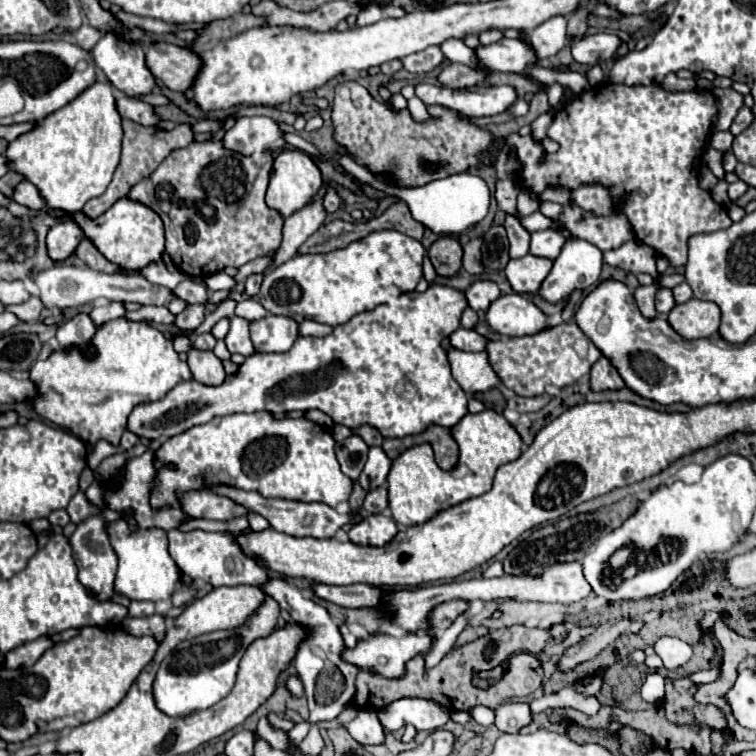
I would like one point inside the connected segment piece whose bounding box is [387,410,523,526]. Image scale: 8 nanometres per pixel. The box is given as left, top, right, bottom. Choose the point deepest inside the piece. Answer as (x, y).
(418, 488)

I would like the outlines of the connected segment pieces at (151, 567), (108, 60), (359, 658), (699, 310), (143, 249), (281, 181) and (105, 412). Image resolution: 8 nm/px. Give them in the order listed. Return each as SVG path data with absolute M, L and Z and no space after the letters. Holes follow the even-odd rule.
M125 520L113 522L107 526L113 550L119 556L119 570L117 570L117 580L115 588L117 594L125 594L131 600L149 600L149 602L159 602L159 600L169 600L181 580L181 568L177 568L175 560L167 552L167 534L161 528L149 528L133 534Z
M105 34L93 48L93 58L107 80L125 96L139 98L157 88L155 76L147 68L145 48L127 44L113 34Z
M409 632L403 638L395 638L389 634L373 634L369 640L361 640L355 650L347 650L345 660L349 660L351 664L357 664L359 668L373 670L373 672L393 678L393 676L403 676L407 660L411 660L413 656L417 656L429 648L431 648L431 638L425 632L417 632L417 634Z
M691 298L685 304L677 304L669 312L667 322L681 338L697 340L697 338L709 338L717 332L719 314L721 312L715 302Z
M121 198L101 216L89 218L89 226L91 228L87 238L109 262L117 264L121 270L139 272L151 262L161 262L161 256L165 252L163 222L151 208L145 208L143 204L137 204L129 198Z
M285 148L273 162L273 172L271 172L271 180L267 186L265 202L271 210L277 210L283 218L287 218L295 214L297 210L305 208L307 204L311 204L315 194L321 190L321 186L323 186L323 176L317 164L313 162L313 158L301 150Z
M121 316L97 326L89 346L59 348L45 360L35 360L29 368L29 380L35 384L37 394L29 406L37 416L69 430L87 444L103 438L117 446L135 406L163 400L169 390L189 378L187 362L179 360L173 344L157 328ZM87 348L95 348L95 352L89 354Z

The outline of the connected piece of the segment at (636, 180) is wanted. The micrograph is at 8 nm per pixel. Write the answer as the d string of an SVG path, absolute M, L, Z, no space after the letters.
M593 86L563 110L559 110L555 122L551 124L549 136L553 136L553 140L559 144L555 154L545 152L541 140L537 140L533 134L511 134L505 138L505 144L515 148L517 160L523 166L519 172L521 188L533 190L533 194L539 196L547 186L577 190L583 184L601 184L609 190L615 208L629 218L635 236L641 242L653 246L659 254L667 256L671 266L683 266L687 262L687 242L691 236L709 234L733 224L727 216L727 210L715 204L711 194L701 190L697 184L697 162L701 148L707 148L715 114L717 100L709 90L667 92L661 86L621 86L621 92L617 92L613 86L603 86L599 92L599 86Z

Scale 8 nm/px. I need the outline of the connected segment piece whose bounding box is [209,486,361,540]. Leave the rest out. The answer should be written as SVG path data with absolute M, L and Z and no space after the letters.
M209 486L209 490L215 490L223 496L229 496L231 500L237 500L239 504L245 504L249 510L261 514L263 518L269 520L271 528L289 536L297 536L297 538L317 538L317 540L325 540L325 538L333 538L335 532L345 526L345 524L355 524L361 518L357 518L353 512L351 514L339 514L335 512L331 506L321 504L321 502L295 502L295 500L283 500L283 498L263 498L257 492L243 492L237 488L229 488L229 486Z

